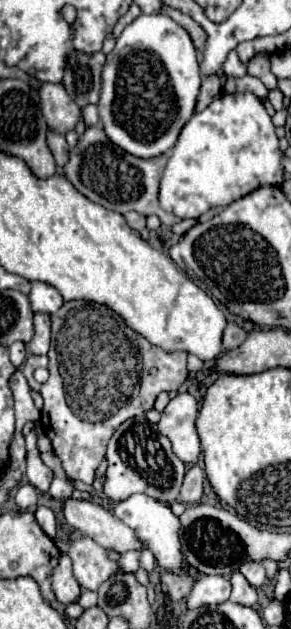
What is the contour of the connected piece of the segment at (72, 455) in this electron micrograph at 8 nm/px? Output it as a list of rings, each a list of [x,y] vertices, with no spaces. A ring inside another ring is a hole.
[[[87,300],[65,302],[51,316],[51,348],[45,356],[29,354],[23,366],[23,374],[27,378],[33,378],[33,372],[37,368],[49,370],[49,380],[39,390],[45,400],[41,410],[43,430],[51,438],[53,450],[63,462],[63,468],[69,474],[69,478],[81,480],[85,484],[93,484],[95,470],[105,458],[107,440],[117,430],[117,426],[133,416],[151,410],[159,392],[179,390],[179,386],[189,376],[187,352],[165,352],[163,348],[153,346],[131,326],[127,326],[127,322],[109,306]],[[151,368],[155,368],[157,372],[151,374]]]

